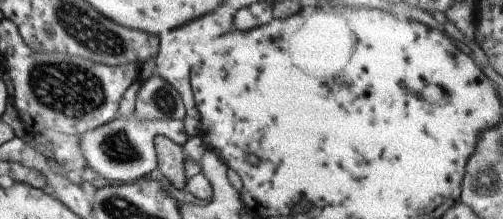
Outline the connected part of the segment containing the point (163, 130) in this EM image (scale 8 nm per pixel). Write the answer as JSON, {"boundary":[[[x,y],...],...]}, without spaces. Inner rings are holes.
{"boundary":[[[117,116],[101,127],[78,134],[77,144],[86,156],[86,164],[91,170],[106,180],[129,183],[149,172],[156,172],[154,168],[157,168],[157,156],[153,147],[156,135],[165,136],[181,147],[189,139],[181,120],[140,120],[133,116]]]}

